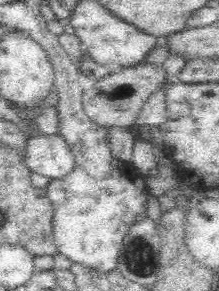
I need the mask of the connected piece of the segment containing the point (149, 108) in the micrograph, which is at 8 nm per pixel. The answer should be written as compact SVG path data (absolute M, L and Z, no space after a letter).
M164 88L148 98L148 101L140 108L140 114L130 126L126 127L126 133L136 141L143 141L142 130L146 126L158 127L166 122L166 105L164 105Z

